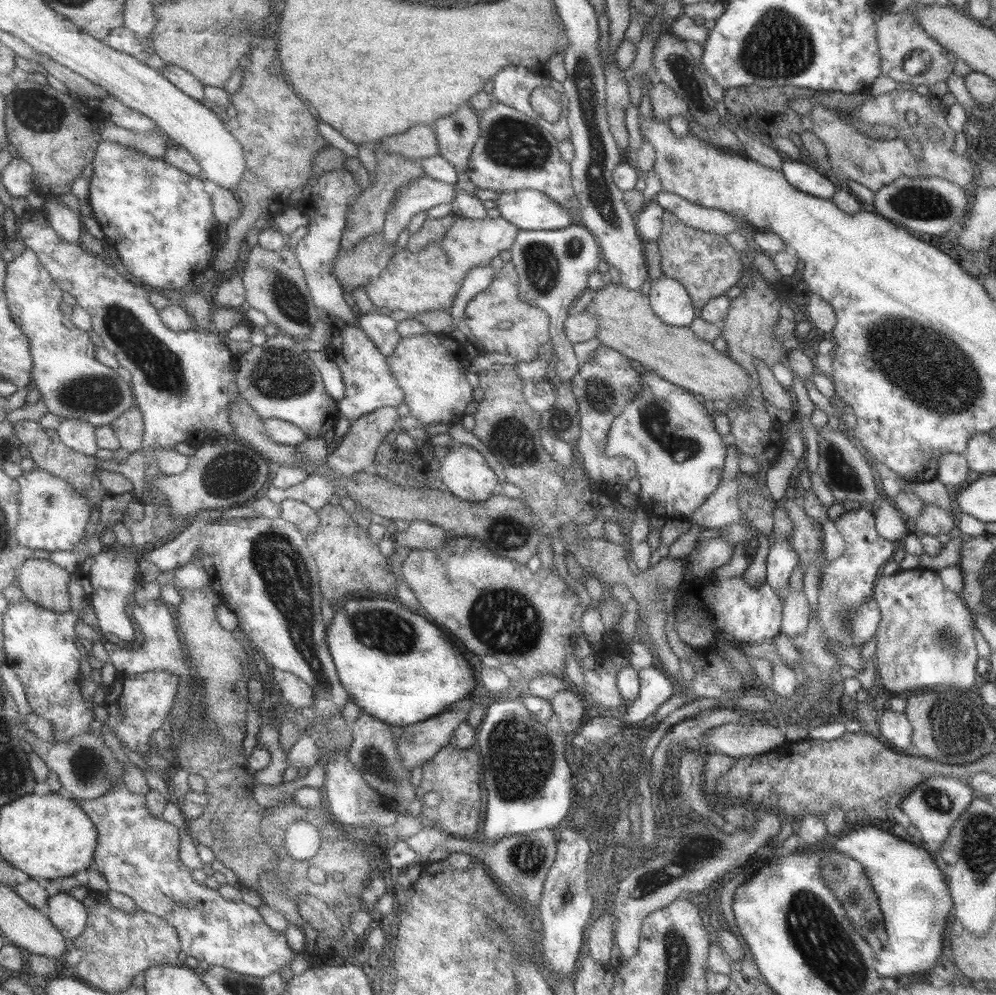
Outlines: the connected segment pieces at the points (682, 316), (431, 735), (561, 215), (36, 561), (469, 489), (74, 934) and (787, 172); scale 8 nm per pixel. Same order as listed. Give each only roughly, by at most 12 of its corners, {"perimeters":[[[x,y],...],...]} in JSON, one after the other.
{"perimeters":[[[661,275],[647,296],[667,326],[689,326],[695,307],[682,284]],[[469,695],[445,714],[404,727],[404,767],[423,766],[449,746],[475,705]],[[540,190],[503,191],[500,216],[522,230],[561,230],[572,211]],[[31,557],[17,587],[44,609],[69,612],[73,575]],[[456,444],[437,477],[451,494],[485,502],[497,472],[469,444]],[[63,891],[47,914],[71,943],[87,929],[85,903]],[[783,158],[793,188],[831,199],[838,185],[805,160]]]}

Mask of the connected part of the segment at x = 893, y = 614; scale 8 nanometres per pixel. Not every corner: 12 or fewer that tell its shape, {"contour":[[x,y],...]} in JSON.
{"contour":[[923,567],[877,578],[891,692],[978,683],[974,614]]}

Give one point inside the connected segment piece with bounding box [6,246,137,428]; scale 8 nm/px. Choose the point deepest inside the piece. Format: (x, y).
(74, 384)

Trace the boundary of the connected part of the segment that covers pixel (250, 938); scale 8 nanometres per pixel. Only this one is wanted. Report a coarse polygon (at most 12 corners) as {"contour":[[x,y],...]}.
{"contour":[[127,784],[77,799],[113,890],[187,956],[265,978],[297,955],[247,902],[193,880],[180,826]]}

